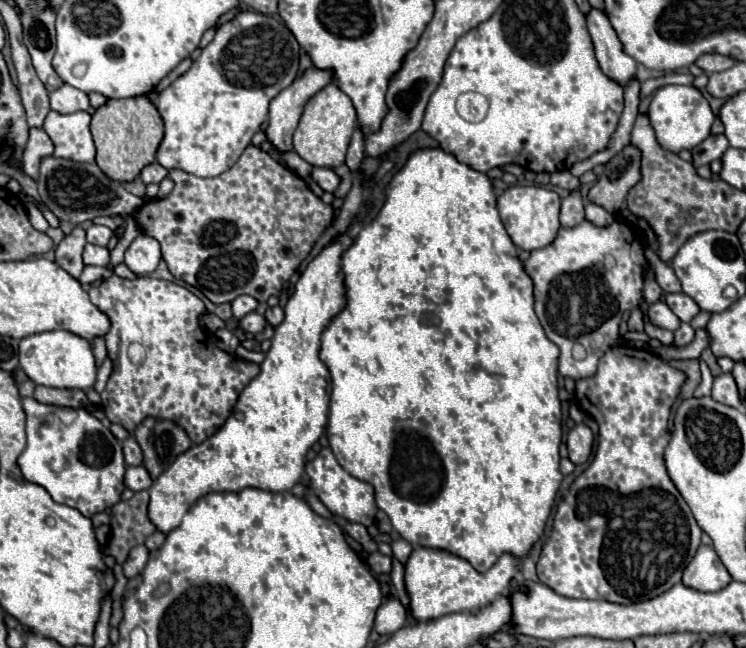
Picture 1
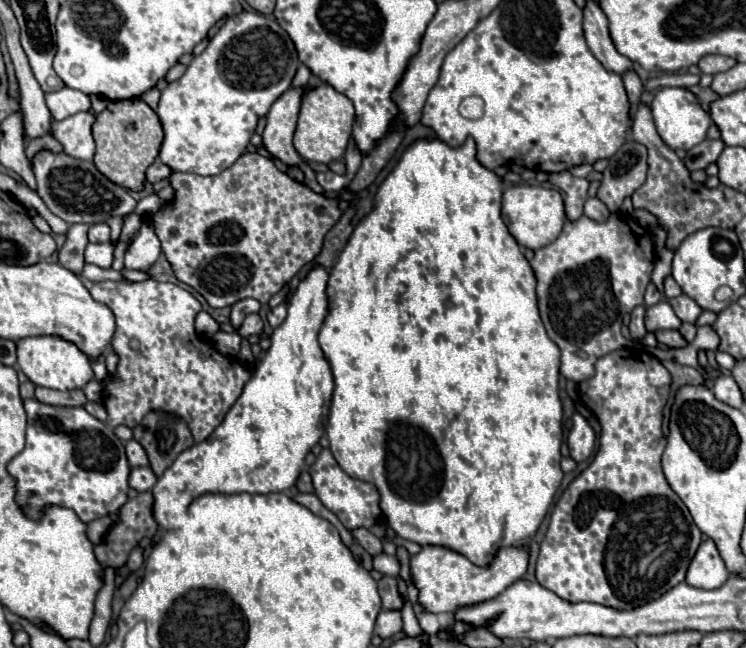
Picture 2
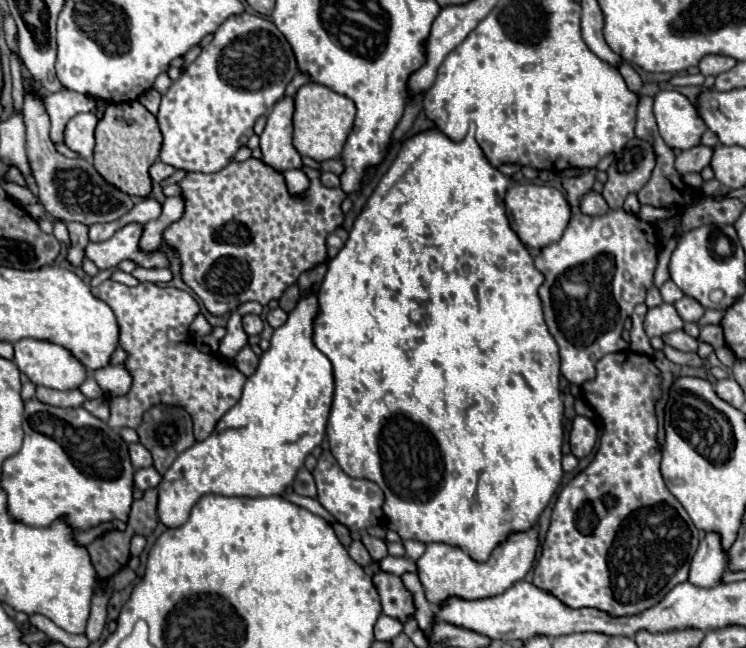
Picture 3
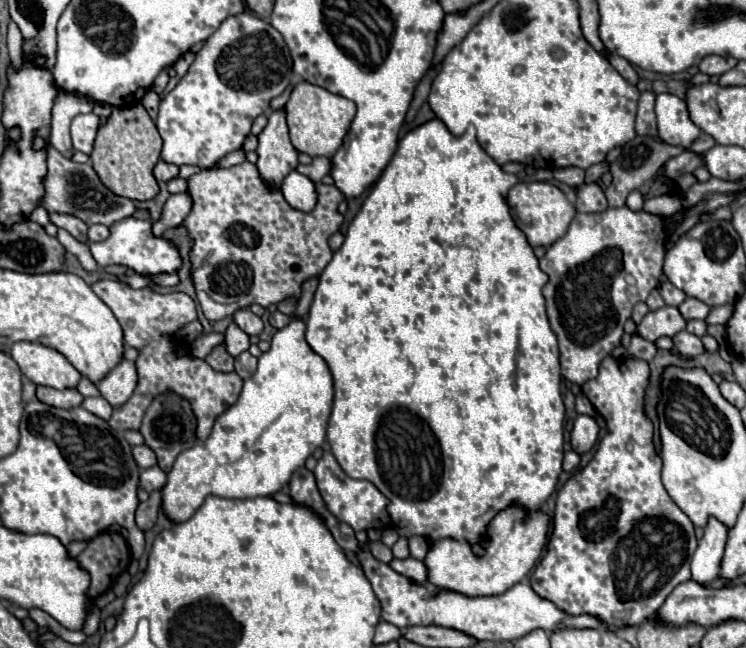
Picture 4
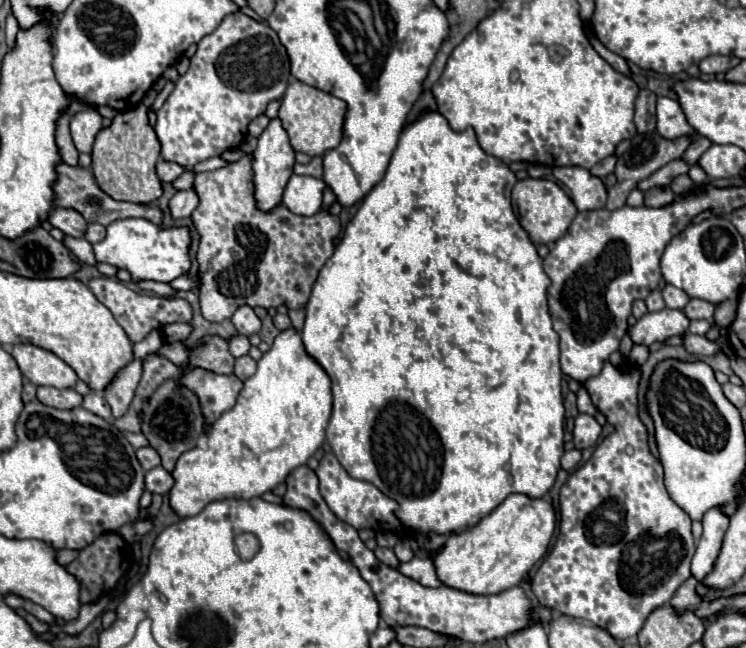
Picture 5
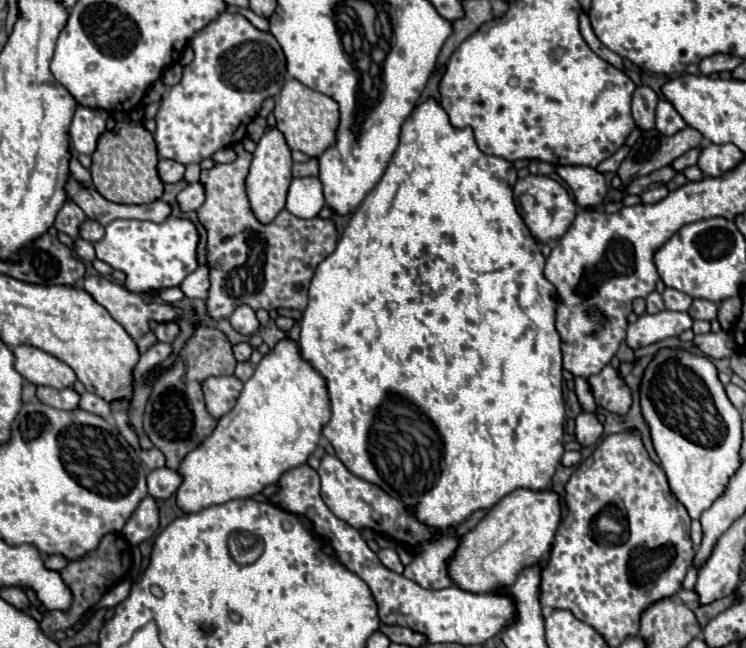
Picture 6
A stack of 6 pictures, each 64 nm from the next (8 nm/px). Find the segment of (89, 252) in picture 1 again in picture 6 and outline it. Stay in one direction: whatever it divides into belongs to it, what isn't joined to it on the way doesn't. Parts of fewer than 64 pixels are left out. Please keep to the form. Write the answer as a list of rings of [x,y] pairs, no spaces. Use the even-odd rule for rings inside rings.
[[[168,216],[160,224],[142,220],[114,220],[106,226],[104,240],[96,242],[94,248],[100,260],[126,274],[124,286],[128,292],[156,298],[160,288],[178,288],[182,280],[198,268],[198,240],[198,230],[188,218]]]

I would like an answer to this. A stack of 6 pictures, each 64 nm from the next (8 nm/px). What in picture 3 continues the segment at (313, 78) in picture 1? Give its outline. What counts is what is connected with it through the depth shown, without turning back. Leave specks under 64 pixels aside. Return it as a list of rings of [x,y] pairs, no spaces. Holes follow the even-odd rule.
[[[292,98],[278,100],[268,116],[264,132],[260,134],[262,162],[280,174],[292,168],[302,168],[300,154],[292,146],[292,112]]]

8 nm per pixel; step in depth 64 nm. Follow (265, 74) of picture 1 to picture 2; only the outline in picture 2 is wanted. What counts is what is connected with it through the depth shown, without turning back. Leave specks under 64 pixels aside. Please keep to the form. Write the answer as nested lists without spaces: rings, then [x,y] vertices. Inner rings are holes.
[[[240,12],[228,18],[208,42],[206,50],[190,62],[184,76],[170,82],[162,90],[156,114],[164,128],[164,142],[158,158],[176,172],[194,172],[202,176],[220,174],[222,170],[230,168],[246,150],[258,120],[266,116],[270,106],[290,88],[298,64],[300,62],[290,36],[274,18],[258,12]]]

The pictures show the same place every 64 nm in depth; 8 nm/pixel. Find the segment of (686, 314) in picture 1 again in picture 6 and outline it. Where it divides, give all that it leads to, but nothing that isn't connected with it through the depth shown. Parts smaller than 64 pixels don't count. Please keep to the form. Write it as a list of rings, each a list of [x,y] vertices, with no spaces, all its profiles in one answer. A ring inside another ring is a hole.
[[[694,300],[688,314],[694,320],[714,320],[718,316],[718,304],[710,300]]]

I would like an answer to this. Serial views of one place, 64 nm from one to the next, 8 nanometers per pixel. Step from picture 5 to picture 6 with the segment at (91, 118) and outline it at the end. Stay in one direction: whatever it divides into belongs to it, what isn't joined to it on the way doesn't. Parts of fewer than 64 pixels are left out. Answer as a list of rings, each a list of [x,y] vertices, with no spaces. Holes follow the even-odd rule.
[[[78,106],[70,124],[70,138],[74,150],[90,156],[96,150],[98,138],[106,132],[106,120],[108,120],[106,110]]]

